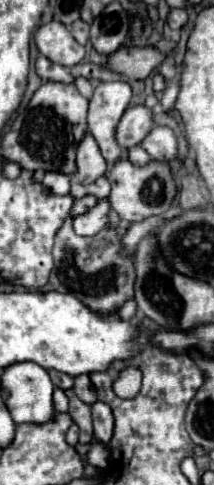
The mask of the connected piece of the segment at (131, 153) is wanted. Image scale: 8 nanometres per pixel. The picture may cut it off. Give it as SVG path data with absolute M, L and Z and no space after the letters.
M136 145L136 147L130 147L128 149L128 161L130 163L136 163L136 165L144 165L144 163L148 163L152 157L140 147L140 145Z

